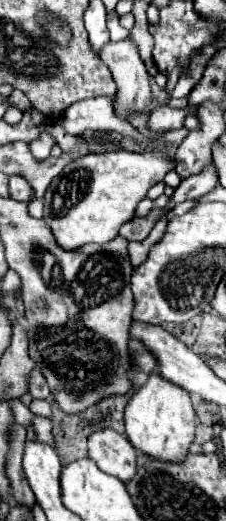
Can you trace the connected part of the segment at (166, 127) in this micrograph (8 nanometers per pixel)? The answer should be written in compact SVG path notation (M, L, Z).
M158 106L158 109L152 111L150 117L150 131L158 133L158 131L170 131L184 127L184 120L188 114L196 114L196 107L187 107L185 109L177 109L169 106Z

